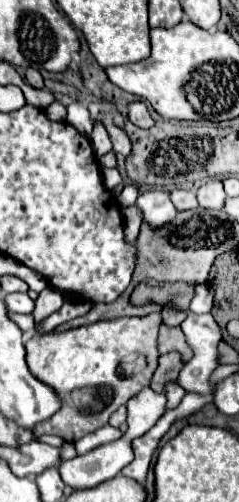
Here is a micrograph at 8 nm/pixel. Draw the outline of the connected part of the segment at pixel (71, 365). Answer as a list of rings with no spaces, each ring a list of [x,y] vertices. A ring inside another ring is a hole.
[[[147,314],[143,318],[117,318],[107,322],[95,322],[89,326],[79,326],[73,330],[65,330],[61,334],[51,332],[45,336],[33,336],[25,342],[27,348],[27,366],[31,374],[53,388],[57,396],[61,398],[61,408],[55,416],[47,418],[39,428],[33,428],[33,436],[43,434],[55,434],[61,436],[67,442],[75,442],[83,438],[85,434],[105,426],[109,422],[109,416],[121,406],[127,404],[131,396],[135,396],[143,386],[149,386],[151,374],[157,366],[157,332],[161,324],[161,314]],[[137,356],[145,356],[147,366],[135,372],[133,376],[121,376],[119,374],[119,362],[133,362]],[[121,358],[121,360],[119,360]],[[101,386],[103,396],[99,400],[97,410],[89,416],[83,414],[71,400],[71,392],[75,388],[97,388]]]

